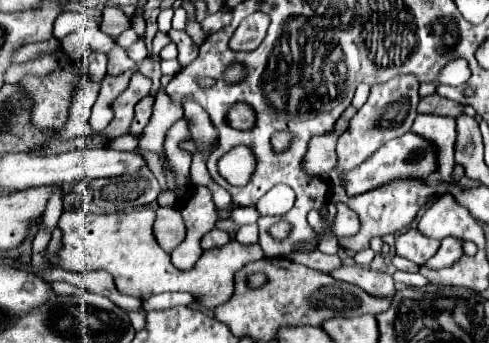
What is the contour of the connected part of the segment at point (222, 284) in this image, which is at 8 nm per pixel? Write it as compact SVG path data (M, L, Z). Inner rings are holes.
M140 210L140 212L114 212L114 214L94 214L94 212L62 212L58 226L64 232L62 238L62 248L58 252L58 266L64 270L74 270L74 272L92 272L92 270L106 270L114 276L116 288L120 294L126 296L134 296L140 300L146 300L154 294L162 294L162 292L188 292L192 296L196 296L196 300L206 306L206 308L216 308L224 302L230 300L232 296L232 278L234 272L250 262L250 260L258 260L264 256L262 248L258 244L254 246L242 246L236 240L230 240L226 244L226 248L214 248L214 250L206 250L200 260L196 262L194 268L190 270L178 270L172 262L170 256L158 248L158 242L154 240L152 234L152 226L156 220L156 212L154 210Z

